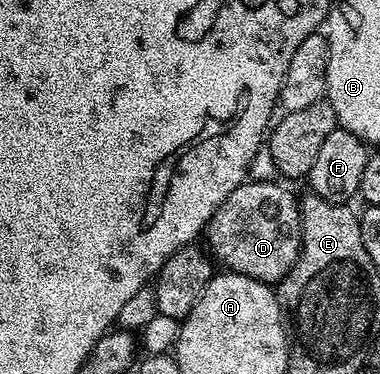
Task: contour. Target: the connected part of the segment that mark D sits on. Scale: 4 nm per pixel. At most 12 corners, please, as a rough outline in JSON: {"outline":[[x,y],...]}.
{"outline":[[247,180],[214,211],[217,266],[275,286],[300,254],[300,202]]}

